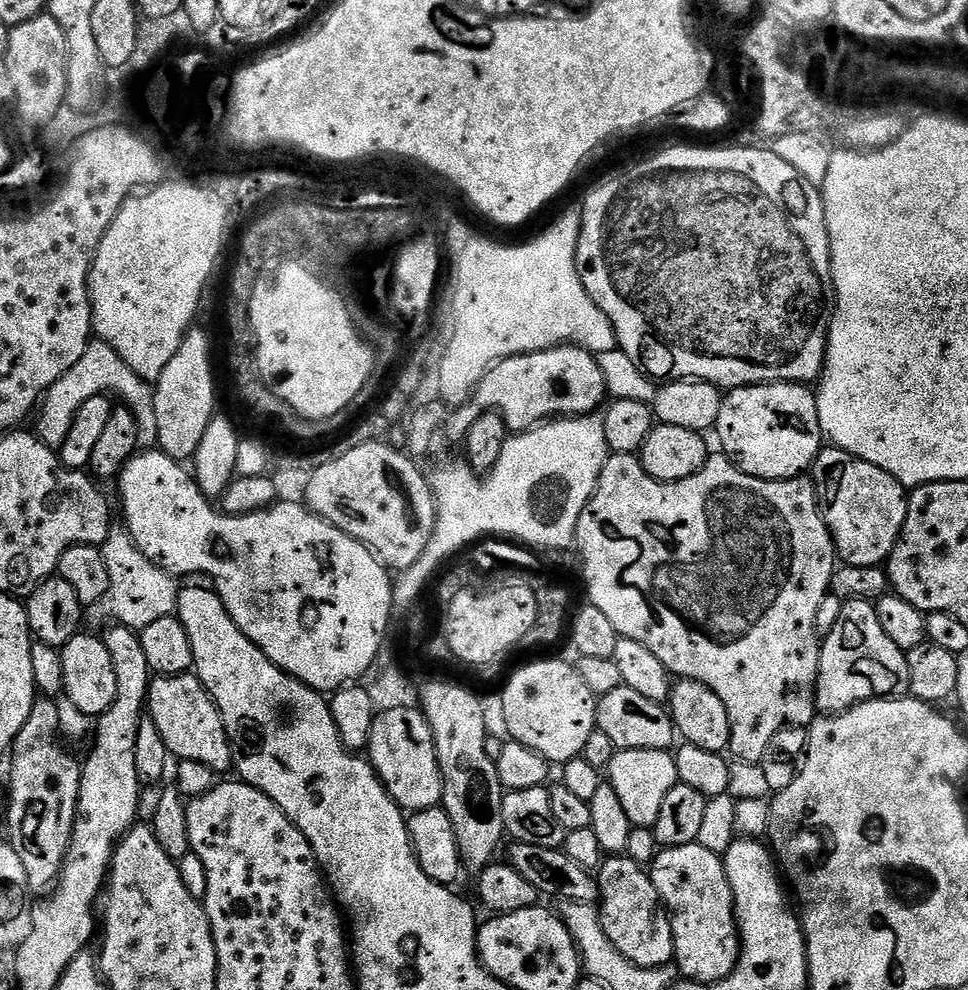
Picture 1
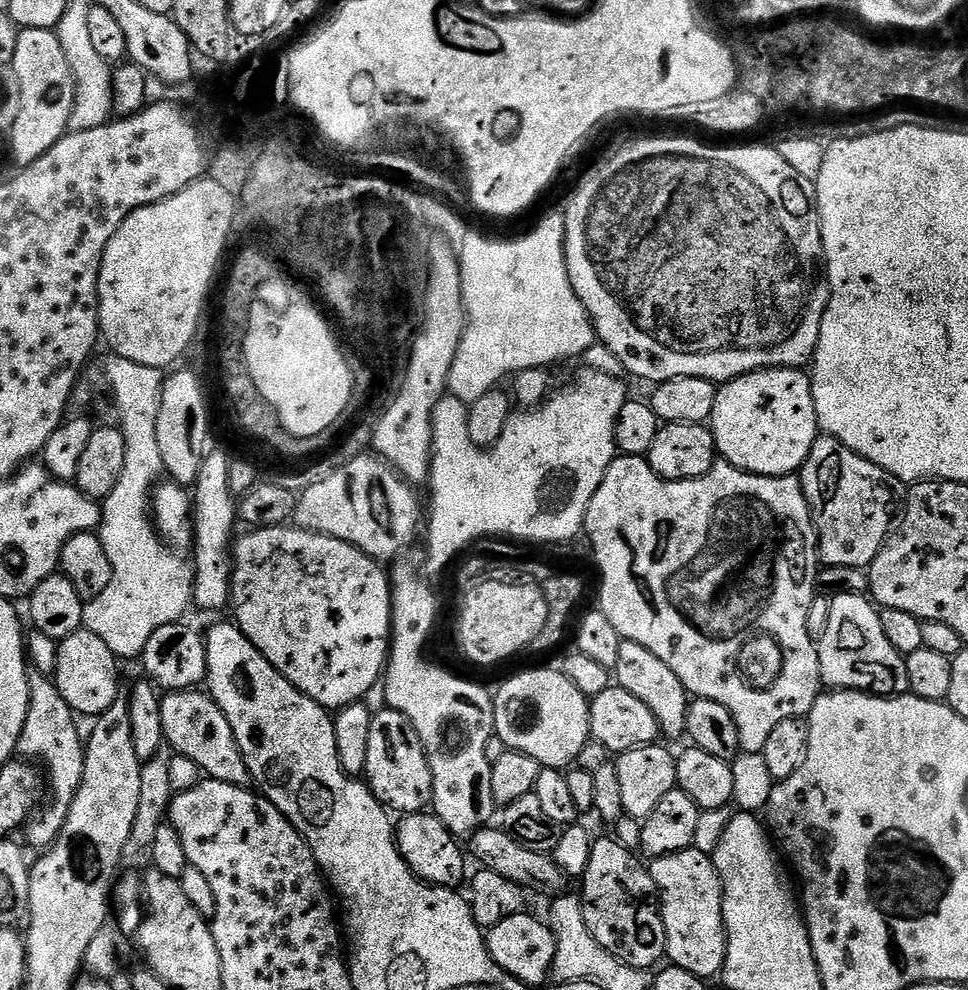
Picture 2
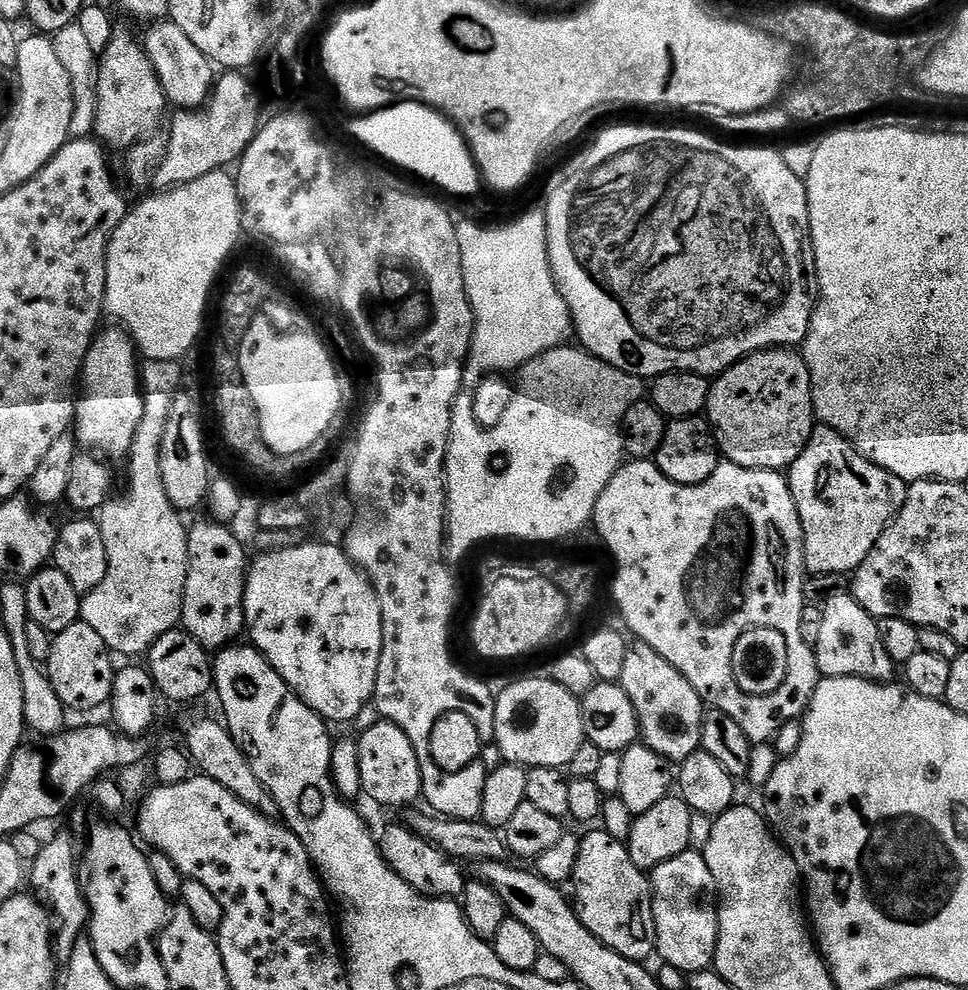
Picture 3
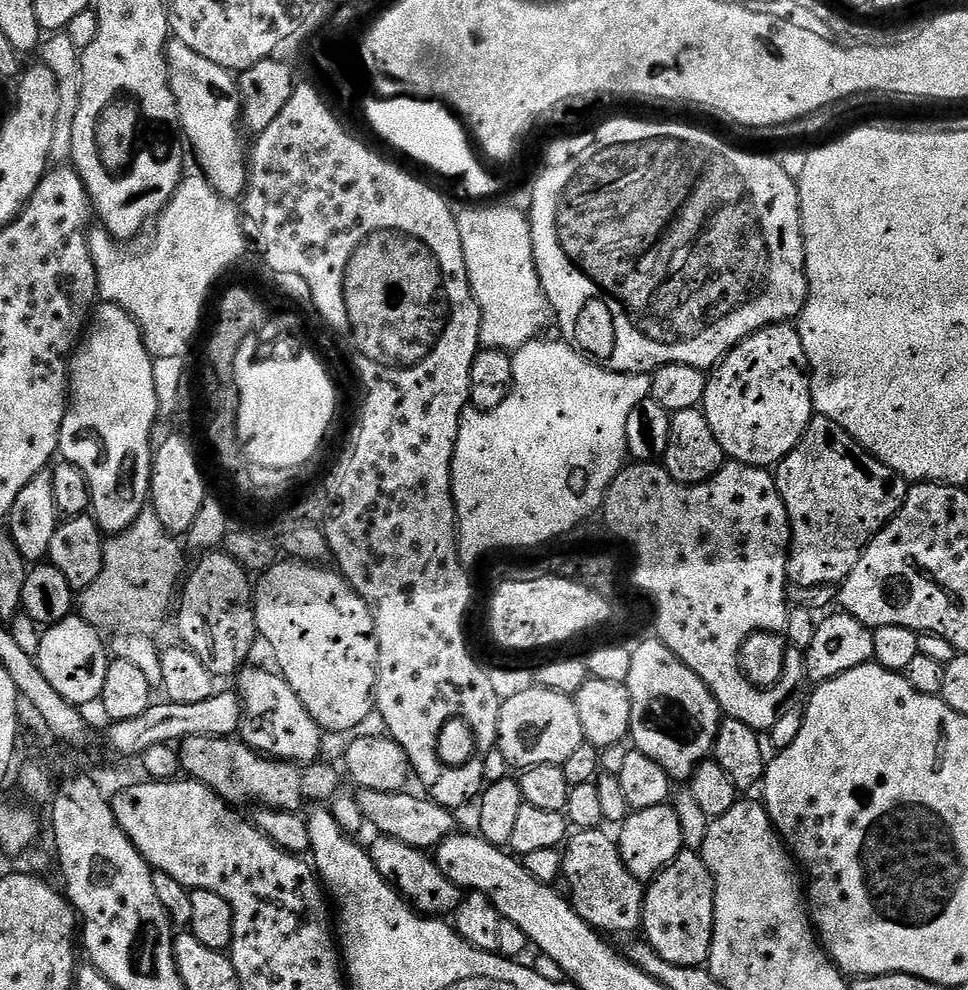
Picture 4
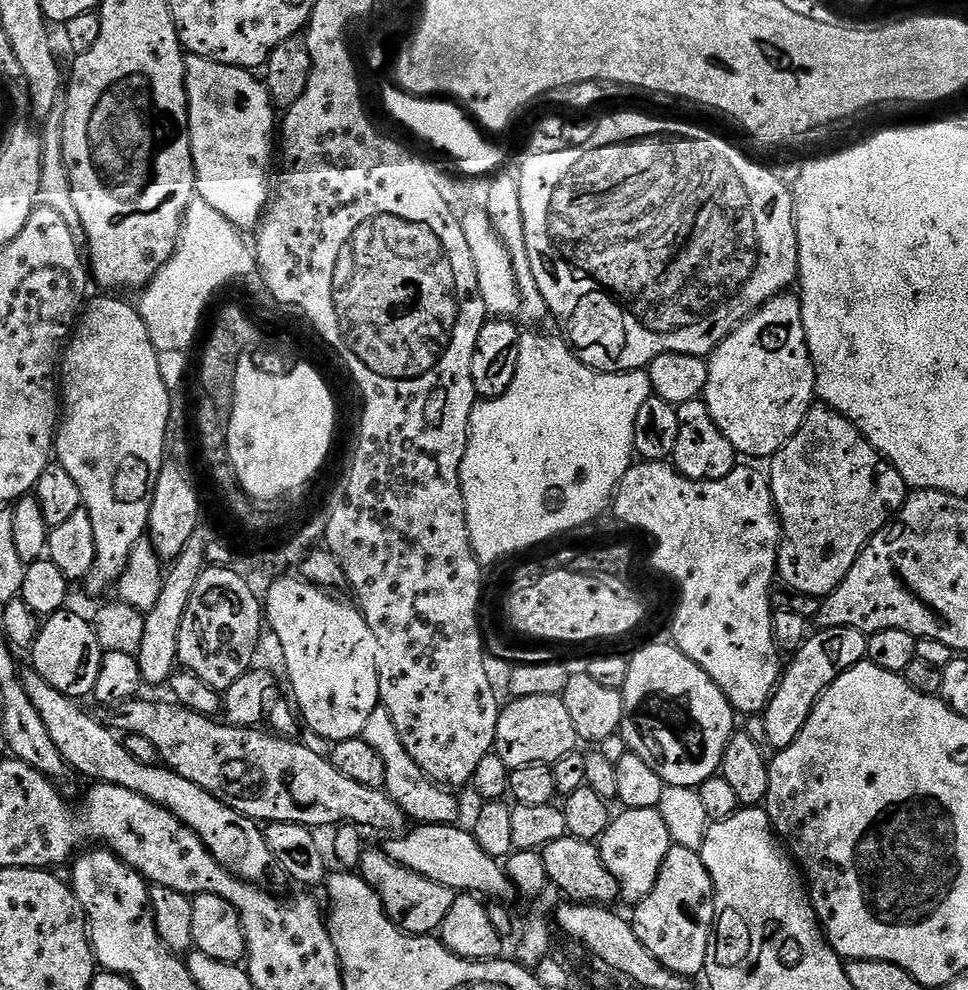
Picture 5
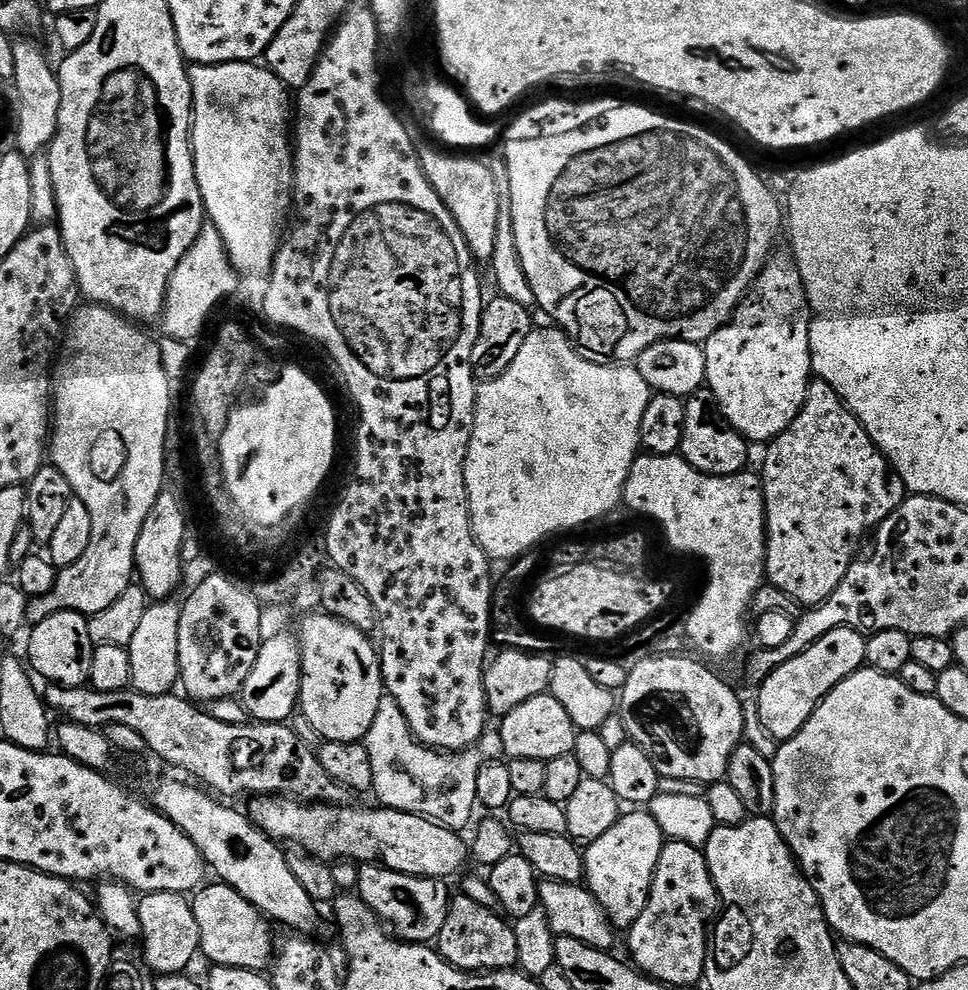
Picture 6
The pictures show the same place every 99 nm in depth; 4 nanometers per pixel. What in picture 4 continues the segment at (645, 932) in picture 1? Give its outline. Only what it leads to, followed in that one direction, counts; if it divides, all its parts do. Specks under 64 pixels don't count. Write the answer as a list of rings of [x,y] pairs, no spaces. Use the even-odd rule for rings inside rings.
[[[585,828],[573,831],[562,851],[564,854],[562,876],[564,882],[567,882],[569,890],[572,891],[570,904],[576,909],[576,915],[582,917],[586,924],[601,934],[613,932],[616,936],[628,938],[639,933],[644,923],[646,888],[641,881],[634,878],[634,874],[630,874],[630,870],[626,870],[626,866],[622,862],[619,843],[613,837],[611,840],[600,828]]]

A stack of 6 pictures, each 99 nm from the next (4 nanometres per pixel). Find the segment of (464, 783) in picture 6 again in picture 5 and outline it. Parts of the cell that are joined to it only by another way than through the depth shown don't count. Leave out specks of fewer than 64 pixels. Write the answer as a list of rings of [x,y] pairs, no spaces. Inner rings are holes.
[[[379,707],[370,714],[366,721],[362,737],[374,750],[378,750],[378,758],[382,758],[382,766],[386,766],[386,782],[383,789],[408,816],[409,821],[420,826],[452,826],[457,823],[460,816],[460,804],[455,800],[453,793],[447,787],[441,786],[406,754],[406,746],[402,746],[402,738],[398,738],[398,729],[394,726],[394,718],[390,718],[390,710]]]

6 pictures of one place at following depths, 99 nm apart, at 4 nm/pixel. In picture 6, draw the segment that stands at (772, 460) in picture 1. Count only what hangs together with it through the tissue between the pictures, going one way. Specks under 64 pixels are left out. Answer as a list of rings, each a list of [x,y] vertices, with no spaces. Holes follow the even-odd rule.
[[[773,254],[756,276],[756,281],[736,308],[736,313],[729,318],[727,324],[722,325],[704,341],[702,347],[706,358],[704,379],[707,391],[712,393],[716,407],[720,409],[728,425],[745,440],[771,442],[786,431],[790,422],[794,422],[794,418],[798,418],[806,402],[808,385],[814,379],[810,354],[811,325],[808,295],[795,259],[788,254]]]

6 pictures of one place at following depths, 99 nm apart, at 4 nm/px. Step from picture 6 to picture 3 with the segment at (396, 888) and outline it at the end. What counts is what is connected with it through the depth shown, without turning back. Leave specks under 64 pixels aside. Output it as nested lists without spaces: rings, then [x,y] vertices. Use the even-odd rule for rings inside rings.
[[[407,823],[388,824],[384,828],[384,833],[379,833],[378,843],[382,858],[420,896],[426,896],[430,900],[456,900],[463,897],[466,875],[459,863],[452,857],[446,855],[441,848],[426,842],[413,828],[409,828]]]

